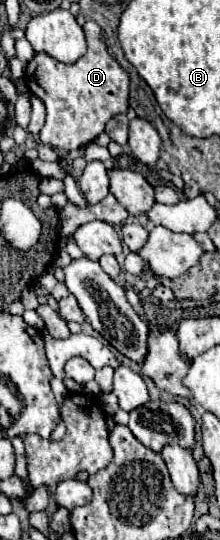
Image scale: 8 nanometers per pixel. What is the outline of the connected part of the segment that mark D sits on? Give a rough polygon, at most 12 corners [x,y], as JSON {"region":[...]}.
{"region":[[86,21],[64,65],[36,53],[24,73],[48,113],[40,141],[86,147],[128,111],[128,73]]}

